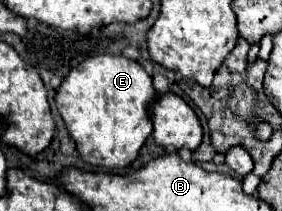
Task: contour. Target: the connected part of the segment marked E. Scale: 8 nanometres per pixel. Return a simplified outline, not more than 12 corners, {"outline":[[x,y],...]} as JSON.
{"outline":[[87,58],[55,102],[81,158],[129,166],[151,136],[153,78]]}

